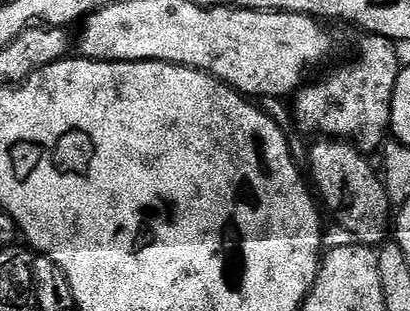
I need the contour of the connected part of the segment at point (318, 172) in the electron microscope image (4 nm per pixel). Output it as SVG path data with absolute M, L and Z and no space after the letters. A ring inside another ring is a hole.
M317 139L309 149L309 173L312 188L320 204L333 216L336 224L342 225L355 235L358 243L366 247L386 244L391 233L391 202L385 190L384 180L373 170L368 156L356 145L340 139Z

